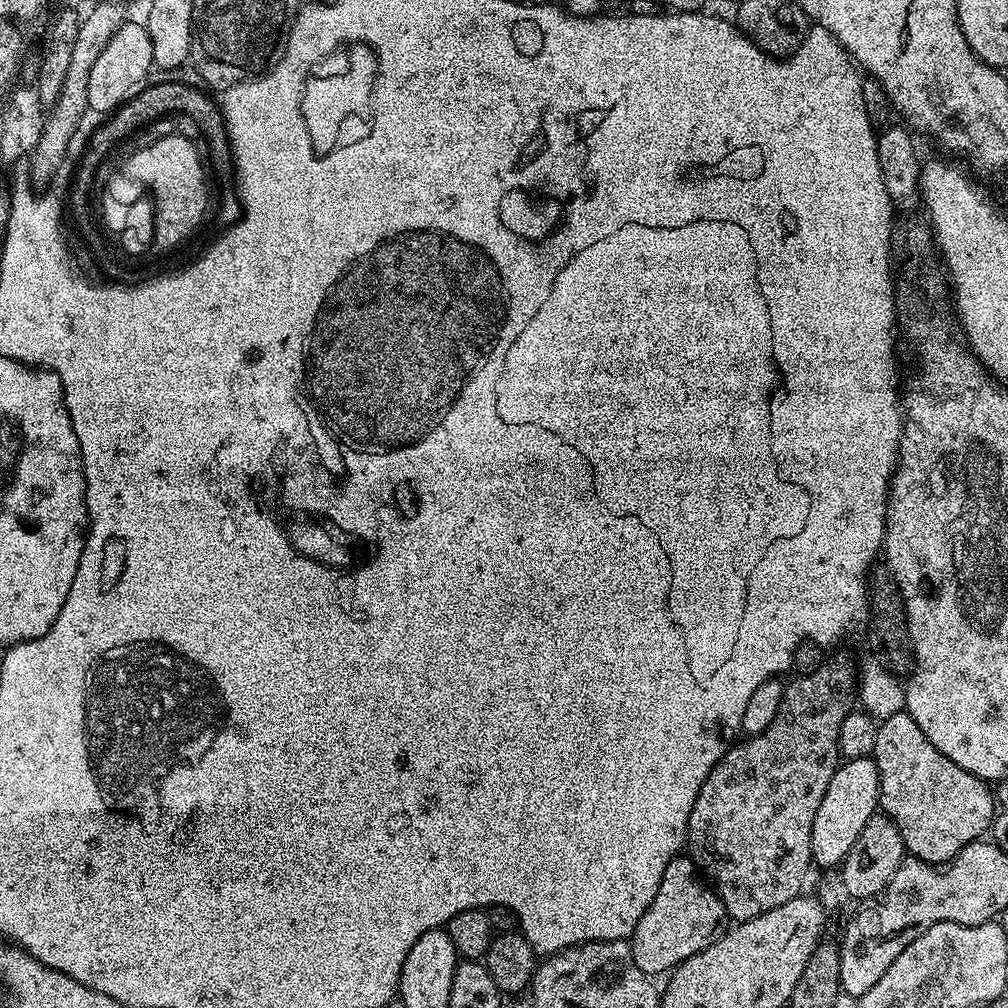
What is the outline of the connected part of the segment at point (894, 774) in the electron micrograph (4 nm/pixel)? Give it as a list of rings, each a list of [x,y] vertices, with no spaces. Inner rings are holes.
[[[907,710],[898,714],[890,714],[885,720],[879,721],[878,725],[874,759],[878,766],[878,774],[880,775],[880,808],[883,815],[889,816],[898,826],[898,834],[902,834],[904,850],[909,857],[925,860],[927,864],[947,865],[955,860],[958,853],[970,842],[981,839],[991,829],[993,819],[998,812],[993,789],[985,781],[979,780],[974,774],[970,774],[970,770],[962,770],[962,766],[958,766],[958,762],[950,762],[950,758],[946,758],[946,754],[942,754],[942,750],[938,750],[938,746],[934,746],[934,742],[930,742],[930,738],[926,738],[926,734],[922,734],[918,722],[914,722],[914,718]]]

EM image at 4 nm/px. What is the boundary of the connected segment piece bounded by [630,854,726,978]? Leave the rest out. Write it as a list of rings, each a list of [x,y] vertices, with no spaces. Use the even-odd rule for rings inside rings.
[[[677,854],[666,866],[662,882],[658,882],[658,894],[654,894],[654,902],[650,902],[646,914],[642,914],[638,926],[632,931],[632,957],[638,970],[653,978],[659,977],[659,972],[671,973],[677,964],[706,950],[706,946],[723,936],[726,931],[724,920],[724,903],[702,879],[692,863],[692,857]]]

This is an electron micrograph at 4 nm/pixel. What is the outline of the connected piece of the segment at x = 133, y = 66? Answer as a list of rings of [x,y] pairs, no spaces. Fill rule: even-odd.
[[[124,23],[110,38],[110,42],[106,42],[106,48],[102,50],[102,54],[98,54],[98,62],[94,62],[94,70],[90,70],[89,109],[93,113],[111,114],[115,112],[120,105],[134,98],[136,93],[145,87],[149,79],[147,76],[151,72],[154,72],[154,65],[147,27],[143,23]]]

